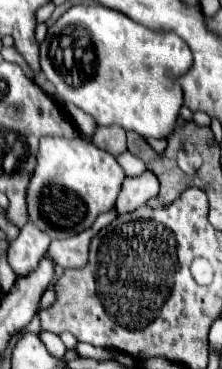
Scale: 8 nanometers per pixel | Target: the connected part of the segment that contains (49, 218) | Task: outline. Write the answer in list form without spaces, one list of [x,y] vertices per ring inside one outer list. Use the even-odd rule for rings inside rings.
[[[41,138],[37,164],[27,190],[29,220],[51,238],[69,238],[87,230],[95,218],[115,206],[125,172],[115,156],[81,138]]]

